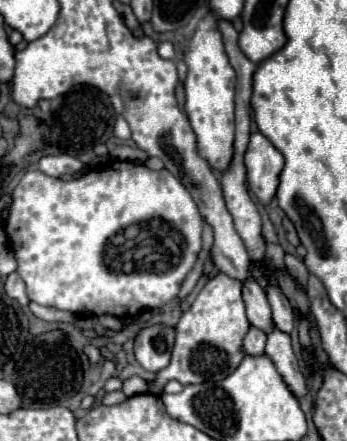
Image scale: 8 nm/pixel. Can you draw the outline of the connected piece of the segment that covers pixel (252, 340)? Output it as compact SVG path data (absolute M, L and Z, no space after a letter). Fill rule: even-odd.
M250 328L250 332L244 338L244 350L250 356L262 356L266 346L266 334L260 332L258 328Z

